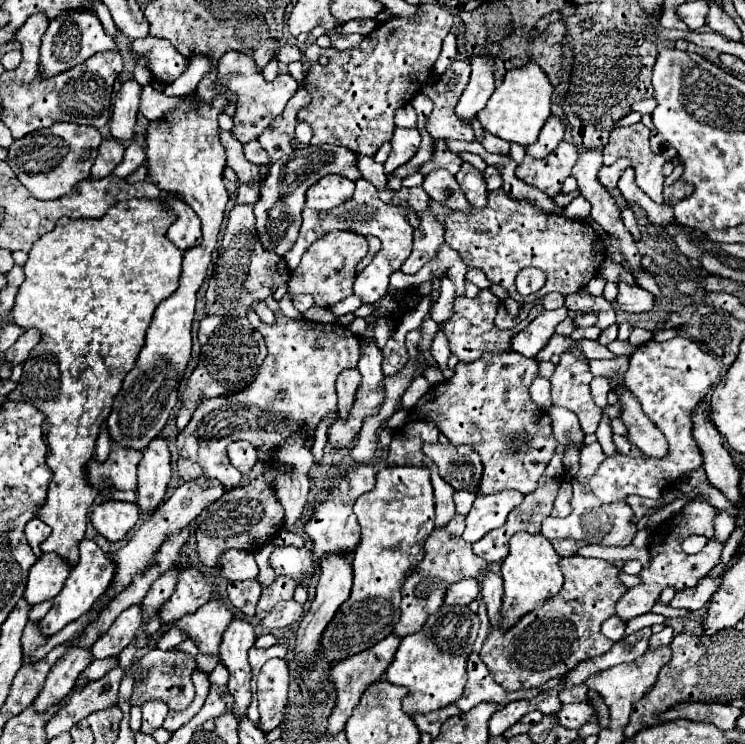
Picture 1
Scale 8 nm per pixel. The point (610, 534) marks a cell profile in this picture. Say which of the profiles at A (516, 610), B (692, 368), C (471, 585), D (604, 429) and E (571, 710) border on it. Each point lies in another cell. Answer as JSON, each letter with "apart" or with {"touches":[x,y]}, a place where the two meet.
{"A":{"touches":[543,536]},"B":{"touches":[594,493]},"C":"apart","D":{"touches":[601,447]},"E":"apart"}

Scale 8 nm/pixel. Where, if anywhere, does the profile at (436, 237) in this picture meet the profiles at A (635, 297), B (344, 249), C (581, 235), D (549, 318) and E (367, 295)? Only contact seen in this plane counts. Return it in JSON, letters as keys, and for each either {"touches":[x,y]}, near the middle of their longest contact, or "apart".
{"A":"apart","B":"apart","C":{"touches":[444,232]},"D":"apart","E":{"touches":[411,248]}}

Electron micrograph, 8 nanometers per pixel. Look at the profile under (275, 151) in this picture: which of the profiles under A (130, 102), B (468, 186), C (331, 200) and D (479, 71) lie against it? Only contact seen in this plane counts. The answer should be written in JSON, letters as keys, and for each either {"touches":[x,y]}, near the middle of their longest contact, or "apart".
{"A":"apart","B":"apart","C":"apart","D":"apart"}

